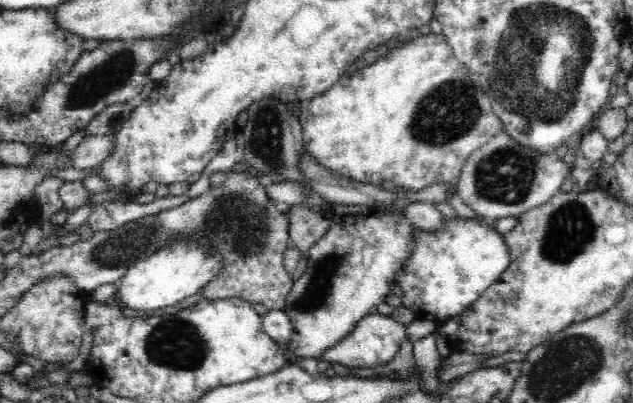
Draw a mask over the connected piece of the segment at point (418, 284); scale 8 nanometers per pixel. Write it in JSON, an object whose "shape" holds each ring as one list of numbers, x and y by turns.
{"shape":[[482,217,444,220,442,231,415,228,412,250,396,273,396,283,402,290,401,305,415,316,429,319,437,327,472,305,509,266,511,257,503,235,493,229,492,220]]}

